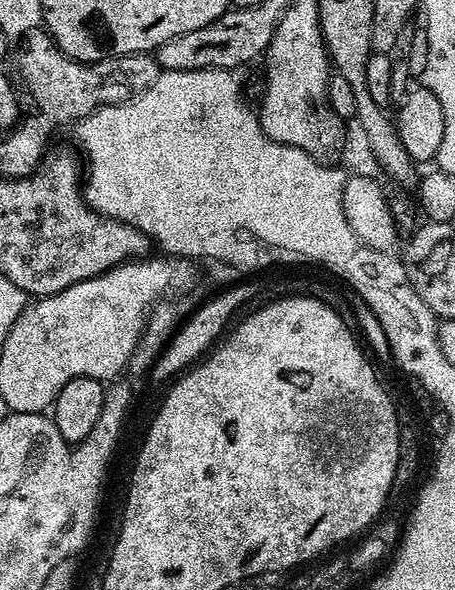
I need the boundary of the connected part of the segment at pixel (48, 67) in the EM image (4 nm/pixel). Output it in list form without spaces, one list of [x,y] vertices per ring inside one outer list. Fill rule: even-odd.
[[[40,29],[25,36],[20,46],[22,47],[18,57],[18,67],[28,91],[36,103],[37,112],[56,115],[63,123],[69,123],[69,121],[71,123],[77,122],[84,116],[91,115],[92,112],[97,111],[100,107],[122,106],[124,103],[130,102],[139,96],[140,93],[144,93],[145,89],[150,88],[158,80],[162,72],[157,63],[157,58],[147,52],[116,55],[112,58],[102,59],[93,65],[78,63],[59,50],[49,34]]]

